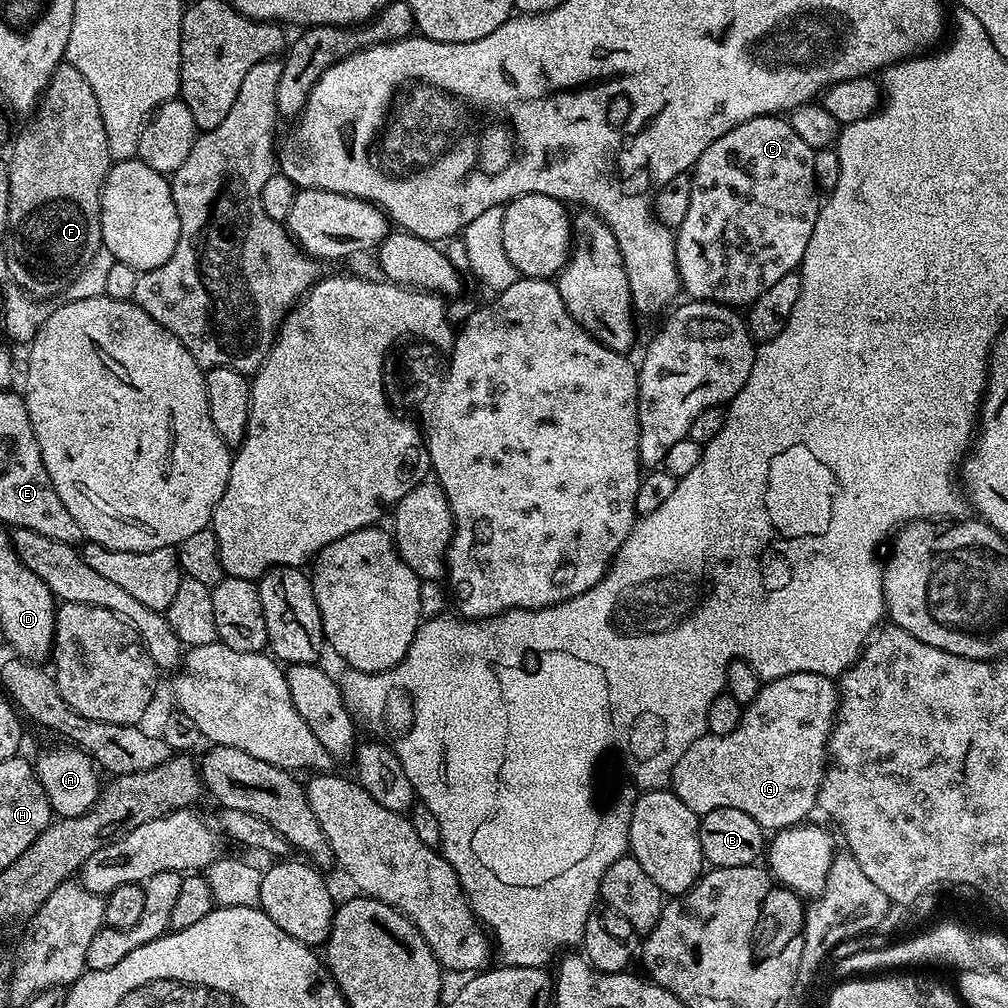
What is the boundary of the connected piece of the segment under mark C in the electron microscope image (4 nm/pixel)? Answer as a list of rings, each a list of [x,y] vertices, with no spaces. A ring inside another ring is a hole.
[[[779,115],[750,118],[706,146],[690,172],[692,185],[686,218],[674,232],[678,274],[683,291],[689,292],[691,299],[751,306],[778,278],[786,278],[786,274],[799,269],[822,203],[821,197],[816,197],[814,156],[815,151]]]

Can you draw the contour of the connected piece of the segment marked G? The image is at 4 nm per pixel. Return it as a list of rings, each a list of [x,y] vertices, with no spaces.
[[[799,672],[767,681],[760,693],[743,709],[738,726],[730,734],[698,737],[678,758],[670,777],[670,791],[690,810],[701,817],[710,810],[733,808],[754,818],[765,830],[779,830],[802,825],[817,807],[820,783],[830,759],[828,742],[836,722],[836,705],[840,702],[838,684],[833,677]]]

